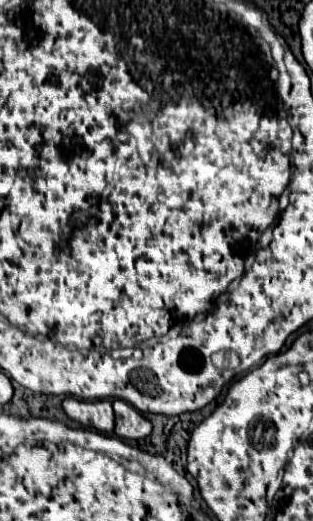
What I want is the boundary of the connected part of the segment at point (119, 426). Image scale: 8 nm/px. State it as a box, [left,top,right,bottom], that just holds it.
[113,399,151,441]

